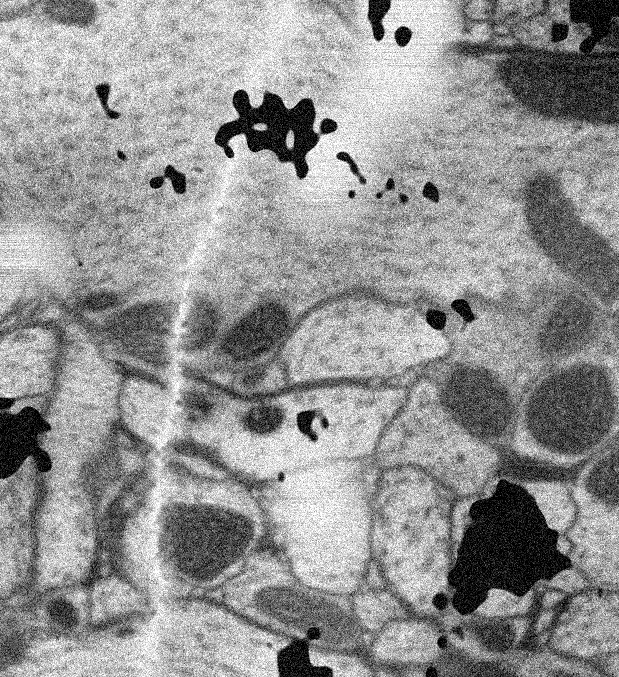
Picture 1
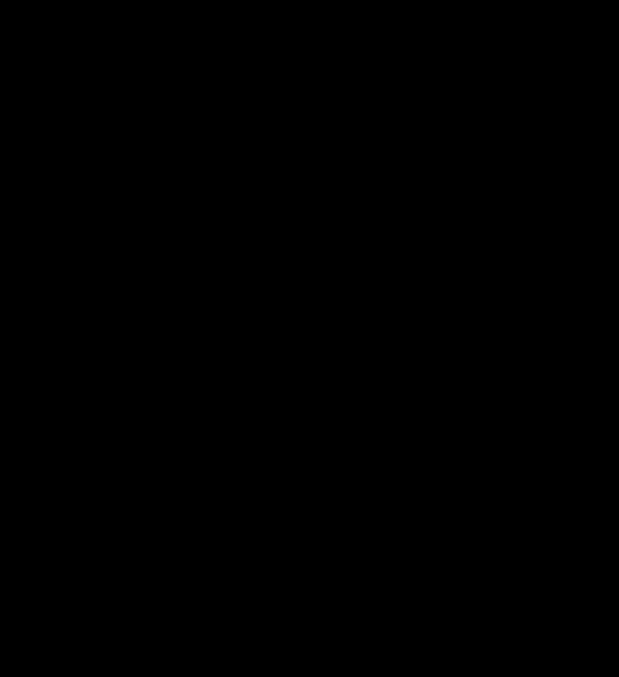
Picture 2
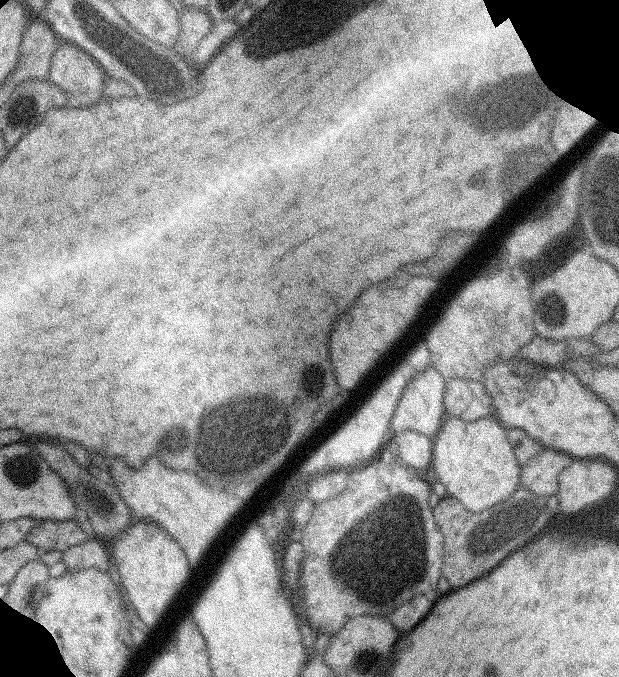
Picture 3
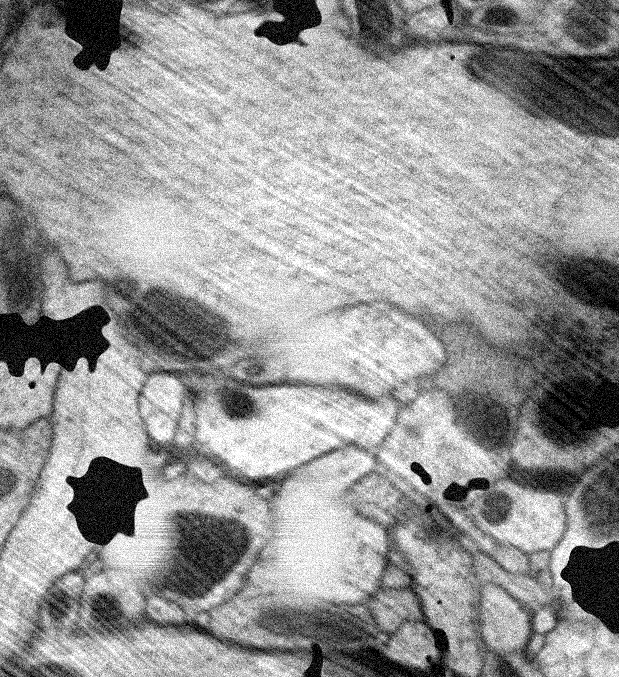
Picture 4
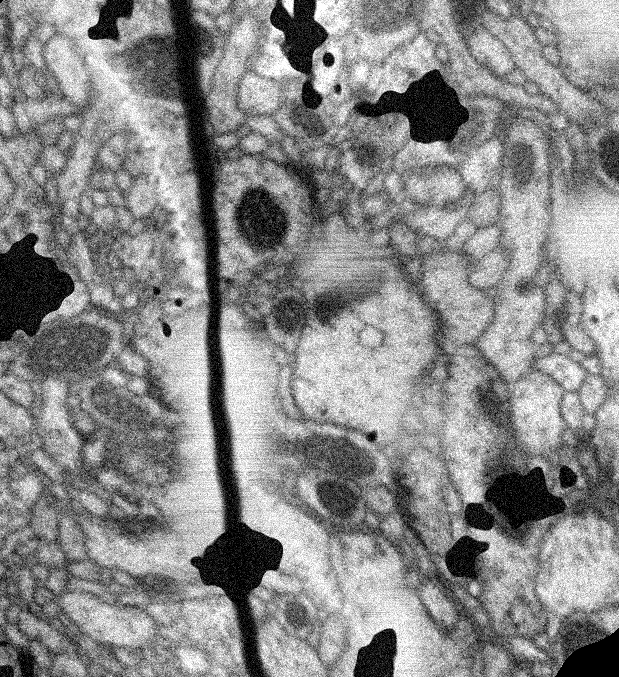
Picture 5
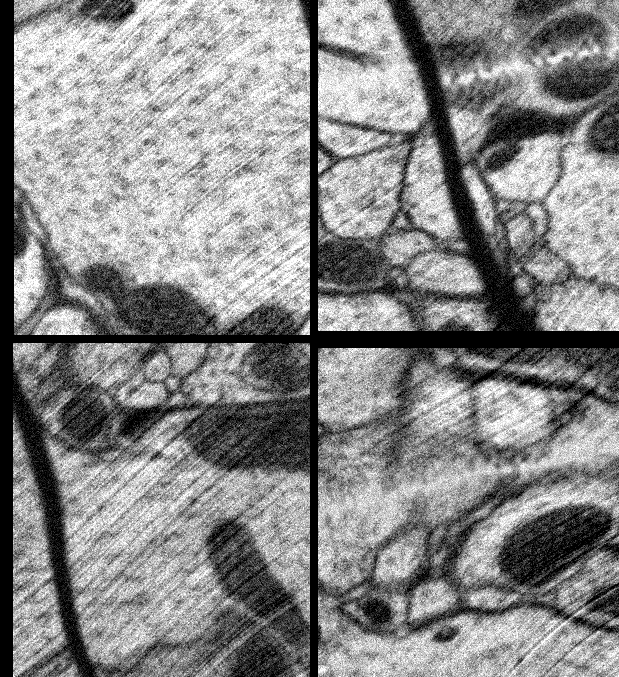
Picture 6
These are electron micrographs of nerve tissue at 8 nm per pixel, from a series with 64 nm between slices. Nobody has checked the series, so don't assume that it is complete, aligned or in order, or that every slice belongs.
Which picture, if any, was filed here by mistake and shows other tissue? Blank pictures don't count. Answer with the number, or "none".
5

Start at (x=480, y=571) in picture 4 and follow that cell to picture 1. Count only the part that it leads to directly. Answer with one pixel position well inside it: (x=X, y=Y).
(x=568, y=579)

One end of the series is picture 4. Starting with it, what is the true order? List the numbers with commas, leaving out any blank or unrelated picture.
4, 3, 1, 6

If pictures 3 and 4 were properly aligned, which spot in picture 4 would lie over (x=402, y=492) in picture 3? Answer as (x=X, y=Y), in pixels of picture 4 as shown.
(x=246, y=525)

